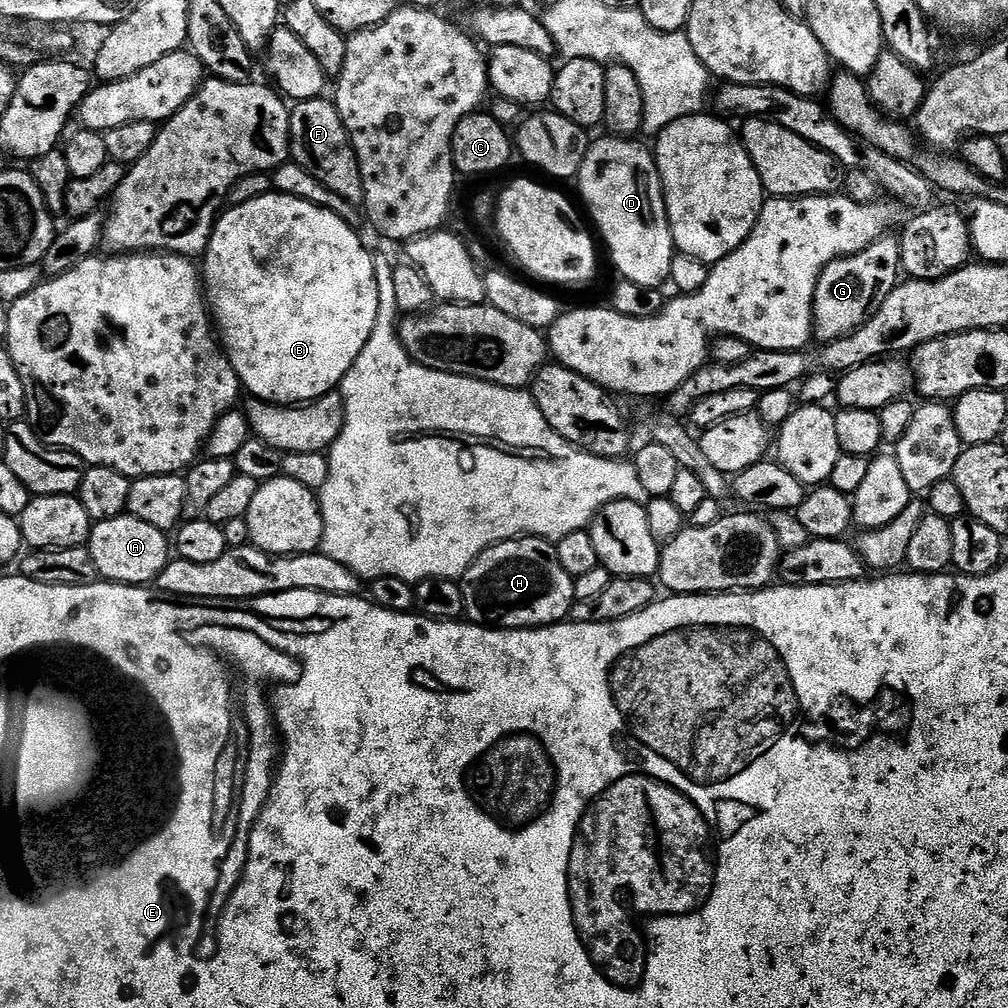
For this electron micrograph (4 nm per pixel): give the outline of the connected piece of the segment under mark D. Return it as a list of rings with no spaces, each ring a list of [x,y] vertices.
[[[607,138],[608,140],[600,140],[597,142],[589,143],[588,145],[588,153],[586,154],[586,158],[582,162],[582,166],[580,167],[580,175],[578,177],[578,183],[580,183],[580,196],[582,199],[585,200],[586,203],[588,203],[588,212],[590,215],[592,215],[592,220],[594,223],[596,223],[595,231],[598,233],[600,231],[599,239],[602,241],[604,239],[604,244],[606,247],[608,247],[608,252],[610,255],[612,255],[612,264],[614,267],[617,268],[618,271],[620,271],[619,275],[623,277],[625,280],[629,280],[630,282],[638,282],[638,286],[646,286],[647,288],[660,288],[661,286],[667,285],[669,283],[670,277],[672,275],[672,258],[674,255],[674,245],[672,242],[672,231],[670,230],[670,222],[668,221],[668,211],[666,210],[666,206],[664,205],[664,187],[660,184],[660,172],[656,169],[656,158],[655,155],[651,151],[648,152],[646,149],[643,148],[640,144],[635,144],[637,141],[632,138]]]

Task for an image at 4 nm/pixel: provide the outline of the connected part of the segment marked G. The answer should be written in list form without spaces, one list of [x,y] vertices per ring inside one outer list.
[[[885,234],[866,250],[841,256],[828,263],[818,278],[812,299],[812,336],[820,344],[854,334],[886,302],[900,282],[902,269],[899,237]]]

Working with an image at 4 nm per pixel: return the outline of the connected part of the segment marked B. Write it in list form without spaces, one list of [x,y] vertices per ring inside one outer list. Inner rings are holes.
[[[275,190],[254,198],[250,202],[233,204],[217,219],[212,228],[208,250],[202,257],[202,263],[204,263],[204,268],[202,264],[202,284],[206,289],[206,300],[210,305],[210,312],[214,317],[222,347],[228,354],[228,361],[234,366],[243,391],[249,397],[267,400],[270,404],[289,406],[310,404],[314,400],[322,399],[327,392],[337,391],[346,378],[350,366],[354,366],[354,358],[362,354],[374,330],[374,322],[378,318],[382,283],[376,277],[376,260],[368,253],[367,246],[360,241],[356,231],[357,229],[345,222],[337,212],[331,212],[329,208],[323,208],[314,202],[306,202],[302,198],[285,196],[284,193]]]

